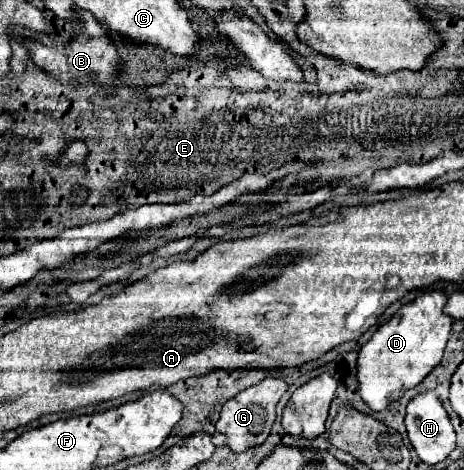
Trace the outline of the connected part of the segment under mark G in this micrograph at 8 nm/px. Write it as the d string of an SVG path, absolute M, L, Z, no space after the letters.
M266 377L264 381L252 385L250 389L244 389L242 393L238 393L236 397L232 397L230 401L224 403L220 419L216 423L216 431L226 437L226 443L234 453L242 453L242 451L258 447L266 441L266 437L270 435L272 423L276 419L276 405L286 389L288 389L288 385L282 379Z

